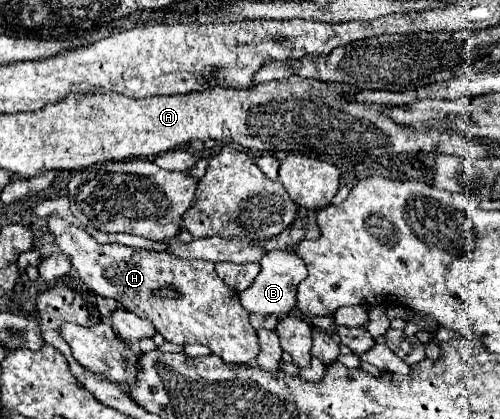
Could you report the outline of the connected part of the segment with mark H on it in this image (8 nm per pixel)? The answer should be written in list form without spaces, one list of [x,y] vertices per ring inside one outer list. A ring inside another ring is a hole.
[[[51,216],[49,218],[49,230],[55,234],[55,240],[61,248],[63,254],[71,258],[71,264],[79,278],[89,286],[99,296],[105,298],[115,298],[119,300],[129,312],[147,318],[153,322],[155,330],[173,344],[203,344],[209,346],[213,354],[221,356],[227,364],[251,364],[255,356],[259,354],[259,344],[257,344],[257,332],[249,324],[249,312],[239,304],[239,296],[235,290],[231,290],[213,270],[213,264],[209,260],[179,260],[173,258],[167,252],[153,252],[153,250],[141,250],[141,248],[131,248],[123,244],[97,244],[85,230]],[[159,286],[175,286],[181,292],[181,298],[171,300],[171,298],[155,298],[151,292],[157,290]]]

